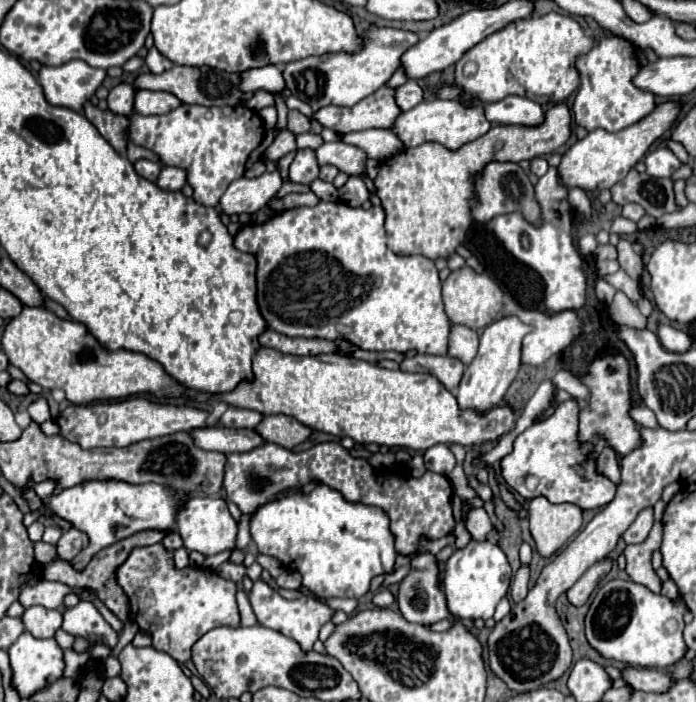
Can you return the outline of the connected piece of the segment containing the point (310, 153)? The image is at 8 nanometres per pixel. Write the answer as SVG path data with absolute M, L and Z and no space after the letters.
M298 150L288 168L288 180L294 184L310 184L316 178L318 178L318 162L314 158L314 150Z

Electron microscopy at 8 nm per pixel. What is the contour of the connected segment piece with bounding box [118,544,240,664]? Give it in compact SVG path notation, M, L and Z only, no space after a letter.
M162 544L136 548L128 556L128 560L118 568L118 582L130 600L132 620L140 626L140 630L152 634L152 646L156 650L170 654L180 664L190 660L192 644L202 634L206 634L206 630L212 630L214 626L240 626L240 614L236 606L236 584L232 580L224 580L214 570L200 570L196 566L176 570L172 552L166 550Z

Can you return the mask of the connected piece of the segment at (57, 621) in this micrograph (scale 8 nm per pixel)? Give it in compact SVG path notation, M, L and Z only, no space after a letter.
M30 606L22 614L24 628L36 638L54 638L54 632L62 626L60 610L48 610L44 606Z

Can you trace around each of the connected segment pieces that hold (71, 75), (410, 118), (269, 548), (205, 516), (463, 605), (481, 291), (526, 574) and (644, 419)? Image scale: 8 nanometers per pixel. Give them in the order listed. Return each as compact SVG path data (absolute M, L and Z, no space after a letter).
M70 60L62 66L42 66L38 74L46 100L52 106L64 106L74 112L82 112L104 78L104 68L92 68L82 60Z
M424 100L412 110L402 112L390 130L402 140L406 148L414 148L424 142L438 142L450 150L458 150L458 146L486 134L486 130L490 130L490 122L482 118L482 110L466 110L464 106L458 106L458 102L438 102L438 100L426 102Z
M318 484L308 494L292 494L282 500L264 504L250 522L250 534L258 544L258 552L268 554L286 570L296 570L302 574L302 586L324 598L360 598L370 590L374 576L392 574L396 564L394 534L390 532L390 518L382 508L366 506L362 502L348 502L338 490Z
M202 496L202 498L190 498L190 502L186 504L186 510L178 514L178 532L184 540L186 550L196 550L204 556L210 556L210 554L218 554L218 552L236 548L238 524L228 512L228 506L222 498Z
M470 540L464 548L456 548L452 556L446 560L444 574L442 574L442 586L444 586L450 614L466 620L492 618L496 604L508 592L510 578L512 578L512 570L510 570L508 558L498 544L490 540L484 540L484 542Z
M470 266L460 268L452 272L444 284L442 284L442 300L446 316L450 318L450 324L462 324L472 330L482 330L494 320L500 318L502 312L502 290L500 286L484 274L476 274Z
M522 564L520 570L514 574L512 588L510 588L510 594L512 594L514 602L520 602L528 594L528 578L530 578L530 568L526 564Z
M636 406L636 408L632 408L632 418L640 424L640 426L644 426L644 428L658 428L658 420L654 418L654 412L650 410L650 408L646 408L646 406Z

